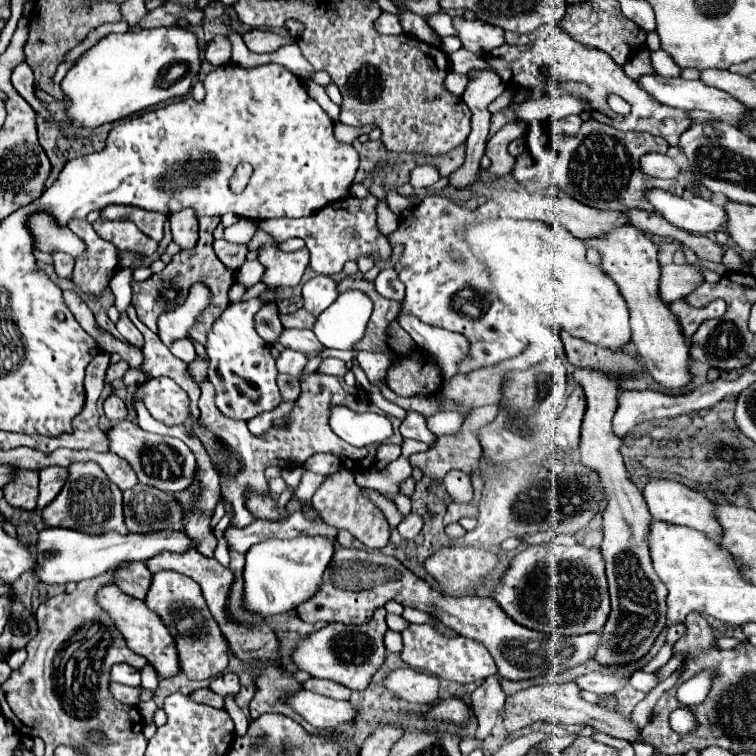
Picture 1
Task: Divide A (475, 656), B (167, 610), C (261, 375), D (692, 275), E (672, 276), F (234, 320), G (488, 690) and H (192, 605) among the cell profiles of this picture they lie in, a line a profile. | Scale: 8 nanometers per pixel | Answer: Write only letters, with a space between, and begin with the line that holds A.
A
B H
C F
D E
G

